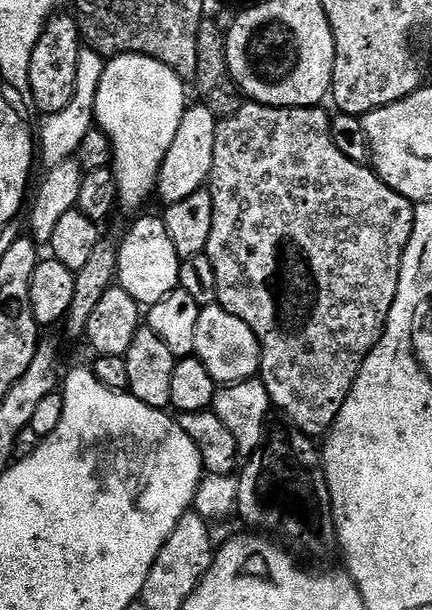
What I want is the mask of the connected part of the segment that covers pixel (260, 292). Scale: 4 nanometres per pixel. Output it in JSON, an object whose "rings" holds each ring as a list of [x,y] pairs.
{"rings":[[[245,102],[238,109],[238,113],[223,116],[217,122],[216,136],[214,137],[214,165],[212,166],[212,178],[210,180],[210,190],[212,192],[212,200],[214,201],[214,225],[210,225],[210,241],[208,242],[207,254],[210,257],[210,265],[214,265],[214,277],[218,277],[218,293],[216,294],[216,303],[225,307],[230,313],[234,313],[234,317],[242,317],[242,321],[246,321],[246,325],[250,325],[250,329],[254,329],[254,333],[260,342],[260,373],[259,378],[263,379],[268,396],[272,399],[272,407],[280,410],[286,418],[289,419],[291,426],[295,430],[301,431],[303,435],[309,437],[327,436],[332,430],[334,421],[338,417],[338,413],[342,409],[342,405],[346,405],[346,397],[350,393],[350,389],[354,385],[354,381],[358,377],[358,373],[364,364],[364,357],[371,353],[380,335],[384,332],[384,327],[388,323],[388,314],[394,305],[394,297],[398,293],[398,281],[400,280],[400,270],[402,269],[402,257],[406,253],[406,245],[412,236],[414,229],[414,217],[416,216],[416,207],[406,197],[402,197],[398,193],[394,193],[389,187],[380,180],[379,175],[371,166],[355,163],[350,161],[350,157],[346,157],[346,153],[342,153],[342,149],[338,149],[338,145],[332,140],[332,129],[330,126],[329,112],[324,112],[323,106],[315,107],[268,107],[264,103]]]}

